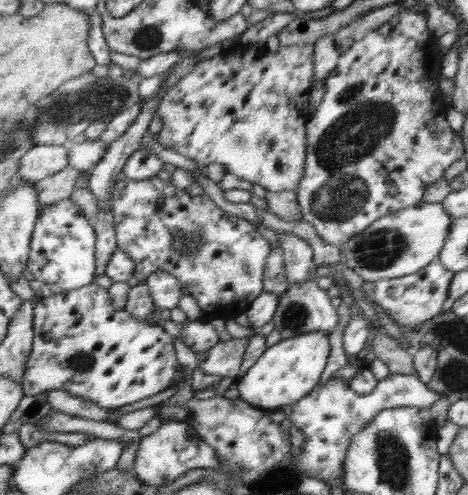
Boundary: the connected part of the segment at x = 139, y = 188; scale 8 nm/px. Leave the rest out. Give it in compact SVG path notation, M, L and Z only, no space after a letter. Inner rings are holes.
M159 177L145 180L125 178L115 183L110 195L116 243L121 252L134 260L134 276L139 282L145 282L154 272L167 271L179 279L183 289L190 292L203 311L199 320L209 322L215 318L228 321L246 313L253 300L263 292L263 264L271 252L271 244L250 221L224 212L205 194L191 196Z

